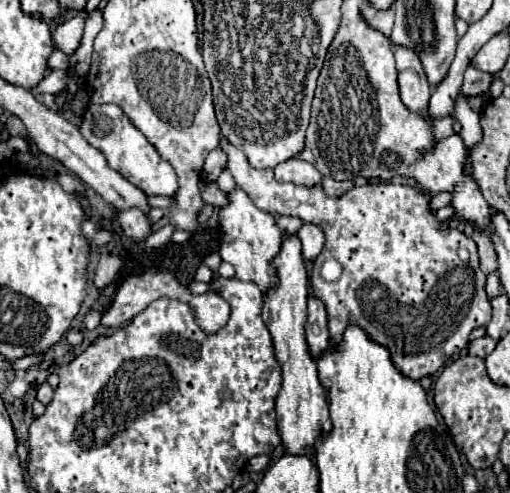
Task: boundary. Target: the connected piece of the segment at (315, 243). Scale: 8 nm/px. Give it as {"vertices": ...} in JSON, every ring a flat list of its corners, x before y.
{"vertices":[[305,223,299,231,297,231,301,243,303,243,303,257,309,261,309,259,315,259,321,249,323,249,323,243,325,243,325,233,319,229,319,225,311,225,311,223]]}

